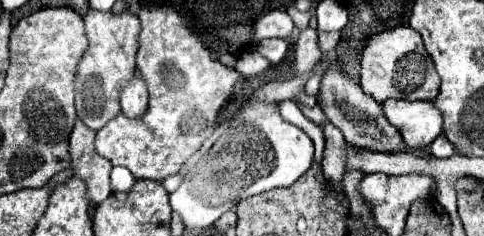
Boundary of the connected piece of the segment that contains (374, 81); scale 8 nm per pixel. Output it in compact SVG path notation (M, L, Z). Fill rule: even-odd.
M396 27L376 33L368 39L360 61L360 85L364 93L372 95L378 103L390 99L408 101L432 101L440 91L440 77L434 69L434 61L428 55L422 37L410 27Z

